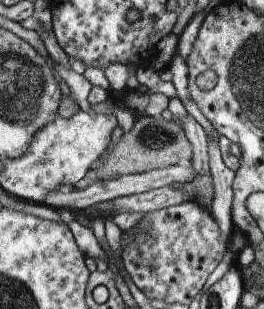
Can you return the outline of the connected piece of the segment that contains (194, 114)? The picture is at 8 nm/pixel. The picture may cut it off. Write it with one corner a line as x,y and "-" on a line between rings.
176,53
169,66
166,66
172,74
172,82
176,88
176,97
180,100
186,114
189,114
202,128
209,137
217,137
218,132
203,113
197,108
197,105
191,100
188,87
188,65
186,65
182,58

